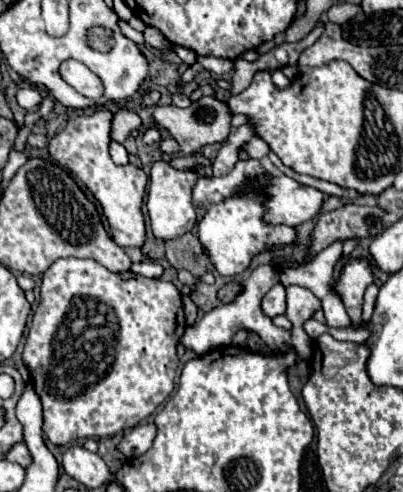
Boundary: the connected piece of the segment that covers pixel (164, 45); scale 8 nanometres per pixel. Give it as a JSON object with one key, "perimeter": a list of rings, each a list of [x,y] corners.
{"perimeter":[[[149,26],[143,36],[145,36],[145,42],[147,42],[149,46],[159,48],[159,50],[171,50],[171,48],[169,48],[169,42],[165,40],[165,36],[163,36],[157,28],[151,28],[151,26]]]}

